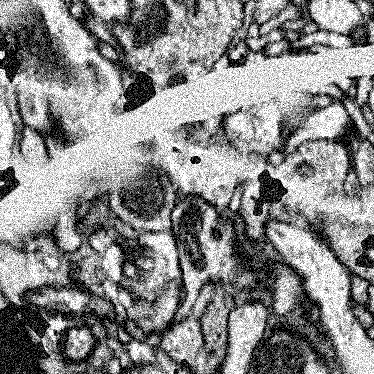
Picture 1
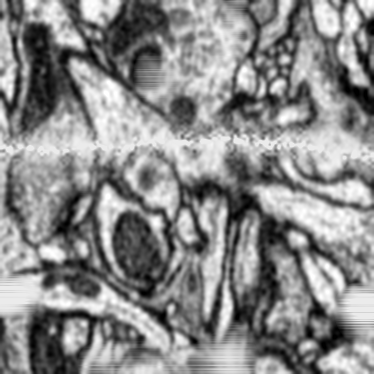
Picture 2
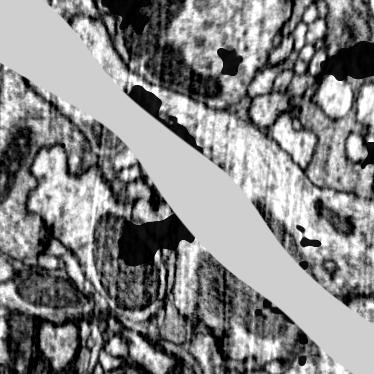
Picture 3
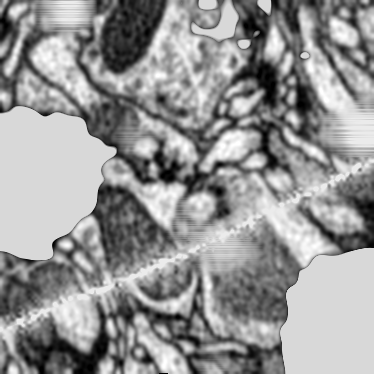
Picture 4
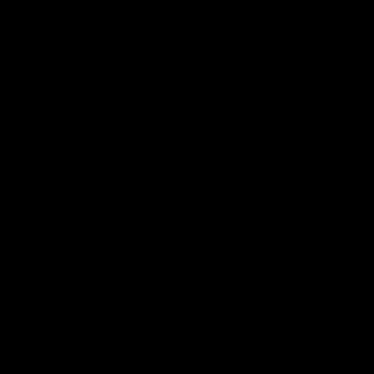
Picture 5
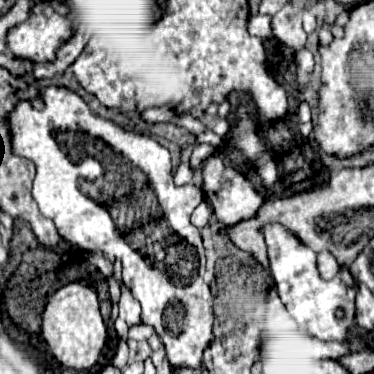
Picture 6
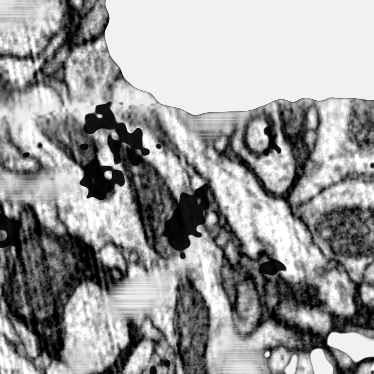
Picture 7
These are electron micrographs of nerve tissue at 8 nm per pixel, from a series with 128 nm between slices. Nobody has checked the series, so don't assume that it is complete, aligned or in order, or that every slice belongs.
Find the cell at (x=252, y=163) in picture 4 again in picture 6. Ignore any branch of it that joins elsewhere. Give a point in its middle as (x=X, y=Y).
(x=357, y=204)

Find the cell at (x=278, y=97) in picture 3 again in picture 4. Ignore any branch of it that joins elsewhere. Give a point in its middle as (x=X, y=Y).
(x=235, y=144)

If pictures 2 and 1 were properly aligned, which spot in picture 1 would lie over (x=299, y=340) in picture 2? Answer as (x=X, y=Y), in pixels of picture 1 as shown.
(x=301, y=348)

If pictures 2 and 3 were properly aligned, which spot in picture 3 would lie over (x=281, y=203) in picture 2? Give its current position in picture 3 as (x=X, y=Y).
(x=289, y=184)

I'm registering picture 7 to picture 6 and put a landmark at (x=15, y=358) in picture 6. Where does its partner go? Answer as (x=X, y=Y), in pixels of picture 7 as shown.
(x=25, y=357)

